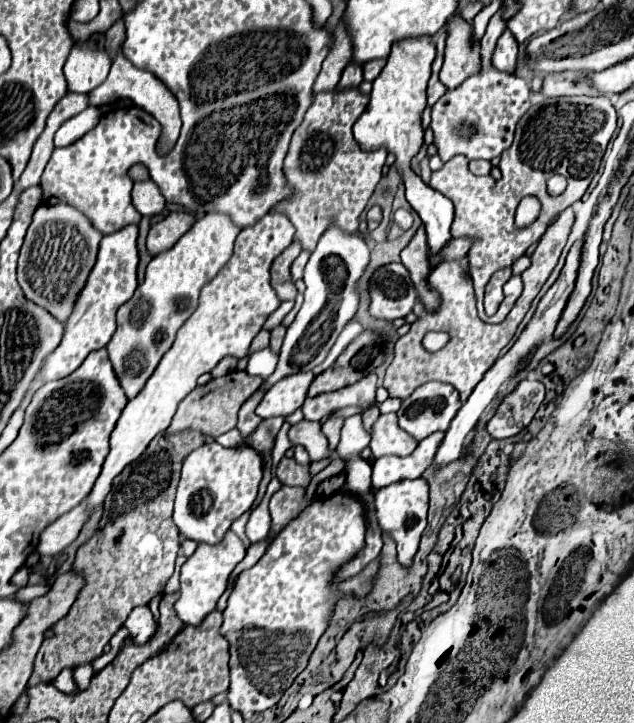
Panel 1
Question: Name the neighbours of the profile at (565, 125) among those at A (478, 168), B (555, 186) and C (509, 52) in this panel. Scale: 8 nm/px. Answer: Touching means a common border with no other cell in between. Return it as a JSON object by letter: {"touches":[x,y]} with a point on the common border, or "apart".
{"A":{"touches":[474,173]},"B":{"touches":[563,190]},"C":"apart"}

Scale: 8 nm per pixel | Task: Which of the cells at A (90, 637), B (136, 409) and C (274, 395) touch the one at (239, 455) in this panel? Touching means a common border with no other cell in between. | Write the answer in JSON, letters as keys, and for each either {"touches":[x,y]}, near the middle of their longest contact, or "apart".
{"A":{"touches":[176,490]},"B":"apart","C":"apart"}

